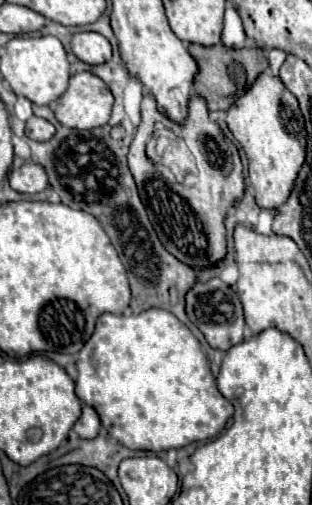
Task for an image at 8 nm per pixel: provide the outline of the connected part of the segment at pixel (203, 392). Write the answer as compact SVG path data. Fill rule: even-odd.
M148 309L128 317L114 313L100 315L96 321L96 331L90 337L90 345L80 351L76 367L78 399L86 405L92 405L108 435L128 449L160 453L190 445L194 441L210 439L222 431L234 413L234 407L220 395L216 387L216 379L210 371L208 359L200 349L200 341L166 309ZM92 357L98 359L96 369L92 367Z

